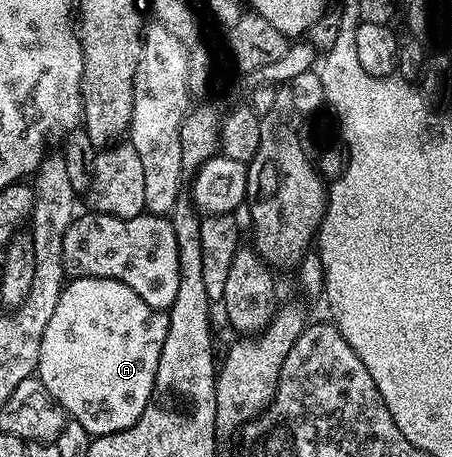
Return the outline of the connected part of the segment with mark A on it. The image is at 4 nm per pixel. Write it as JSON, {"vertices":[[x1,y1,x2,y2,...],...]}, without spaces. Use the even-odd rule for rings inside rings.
{"vertices":[[71,278,59,293,57,308,53,308,53,317,49,324,45,324,45,336,41,336,41,352,39,353,39,368,37,371,38,385,51,393,55,401,63,407,64,411,76,422,81,424,91,436,112,434,121,432,125,428,134,426,135,421,141,416,141,412,152,401,155,389,155,373,157,372,157,360,161,360,161,348,165,344,167,335,167,314,161,310,154,310,133,288,121,284,112,278]]}

